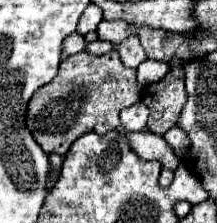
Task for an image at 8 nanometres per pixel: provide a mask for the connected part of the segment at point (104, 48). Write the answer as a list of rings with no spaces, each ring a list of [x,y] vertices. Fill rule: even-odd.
[[[103,40],[89,42],[89,44],[87,44],[87,48],[85,48],[85,52],[93,54],[93,56],[101,56],[101,54],[107,54],[107,52],[111,52],[111,50],[113,50],[113,44],[109,44],[109,42],[103,42]]]

